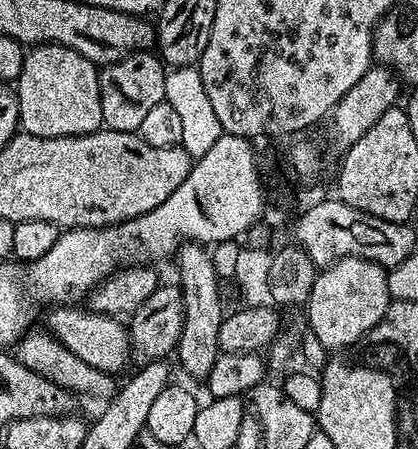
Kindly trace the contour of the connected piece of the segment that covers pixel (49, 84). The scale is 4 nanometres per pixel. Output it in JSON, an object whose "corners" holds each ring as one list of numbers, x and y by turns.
{"corners":[[39,44,31,47,16,81,18,123,21,131,40,138,83,136,103,127,99,65,68,46]]}

